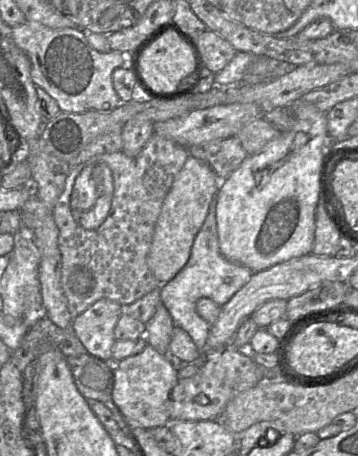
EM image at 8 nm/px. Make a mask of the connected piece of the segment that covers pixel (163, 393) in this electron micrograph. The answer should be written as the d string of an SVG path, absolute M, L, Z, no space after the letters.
M147 343L145 348L138 354L129 356L123 360L114 361L114 386L112 398L119 408L130 427L154 428L170 424L167 401L173 388L177 385L177 368L171 361L171 356L162 355Z

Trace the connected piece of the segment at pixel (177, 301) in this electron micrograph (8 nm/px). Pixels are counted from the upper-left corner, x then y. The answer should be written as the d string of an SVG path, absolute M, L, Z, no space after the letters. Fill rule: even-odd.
M215 196L210 203L208 215L194 239L185 266L171 281L160 285L161 303L169 311L174 326L182 328L190 335L197 348L202 350L202 355L205 352L205 343L211 325L197 313L197 301L202 297L210 298L222 307L250 280L253 274L249 268L229 261L221 254L217 233L216 202Z

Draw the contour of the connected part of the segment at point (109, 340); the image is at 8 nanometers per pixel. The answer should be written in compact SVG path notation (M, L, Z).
M100 299L72 320L71 329L88 353L103 360L112 359L114 329L122 306L110 299Z

